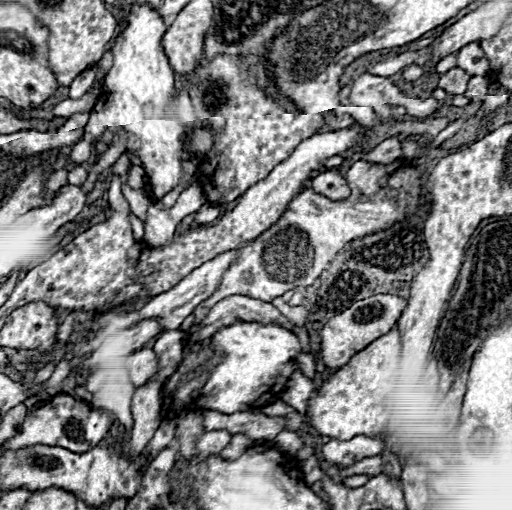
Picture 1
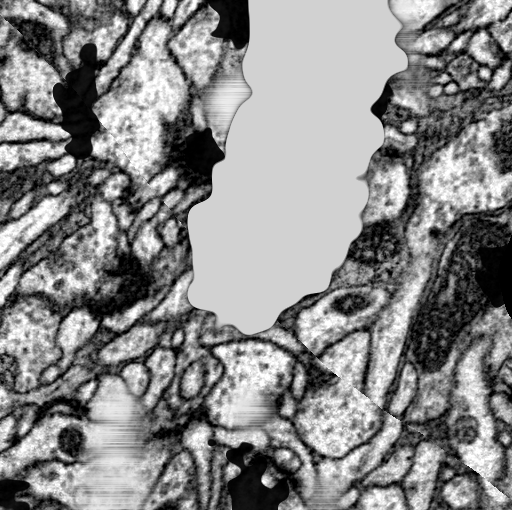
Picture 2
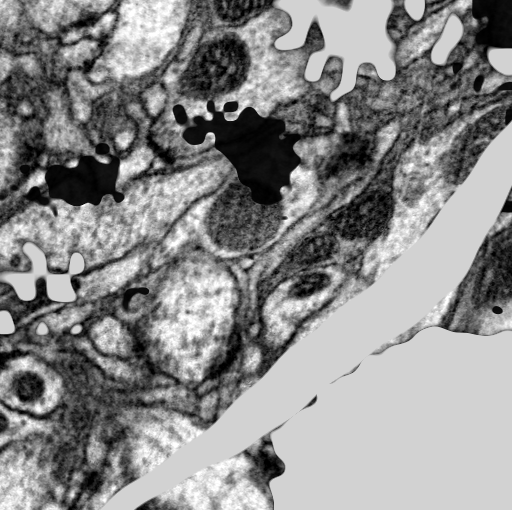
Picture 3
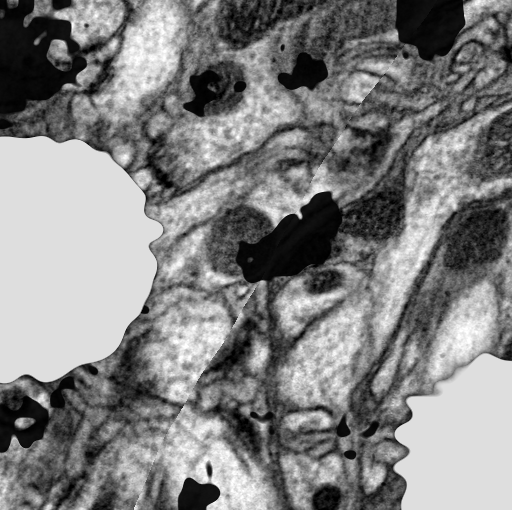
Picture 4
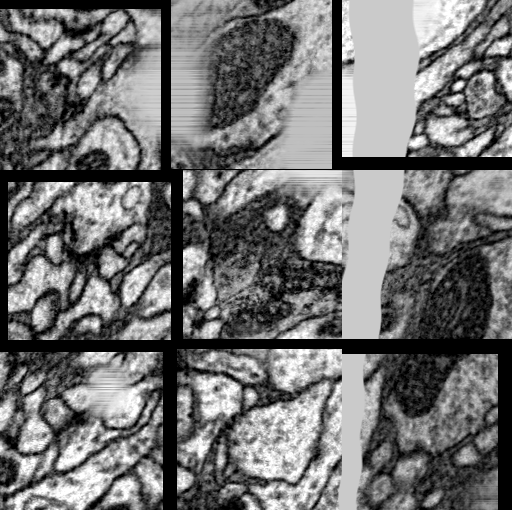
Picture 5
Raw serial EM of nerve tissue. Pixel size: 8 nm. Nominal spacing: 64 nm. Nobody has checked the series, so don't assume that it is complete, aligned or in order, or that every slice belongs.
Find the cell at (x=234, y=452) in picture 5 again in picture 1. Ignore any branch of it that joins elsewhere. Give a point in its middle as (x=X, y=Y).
(x=358, y=399)

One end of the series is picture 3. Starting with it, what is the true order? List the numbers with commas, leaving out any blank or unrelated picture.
3, 4, 1, 2, 5

